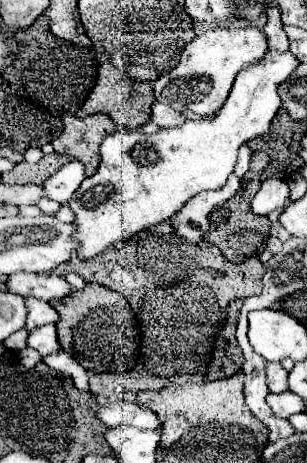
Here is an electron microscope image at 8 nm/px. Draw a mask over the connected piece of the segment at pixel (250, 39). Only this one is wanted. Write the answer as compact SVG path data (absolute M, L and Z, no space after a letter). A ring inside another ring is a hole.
M257 28L209 29L209 32L197 38L197 46L193 38L193 42L189 42L183 48L179 64L171 72L159 76L153 82L155 98L175 110L191 110L205 118L213 118L219 112L219 108L225 104L225 98L233 88L235 76L243 68L251 64L259 64L265 52L267 52L265 34ZM221 58L225 62L221 62Z

